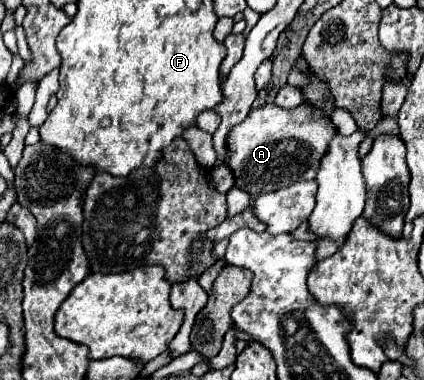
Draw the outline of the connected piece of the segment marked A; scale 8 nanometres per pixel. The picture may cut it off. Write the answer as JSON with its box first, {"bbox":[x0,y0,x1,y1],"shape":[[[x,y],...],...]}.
{"bbox":[228,105,336,197],"shape":[[[264,105],[250,111],[250,115],[228,135],[228,167],[234,171],[236,187],[256,197],[260,191],[276,191],[296,181],[312,181],[336,133],[330,117],[314,105],[300,105],[290,111],[276,105]]]}

